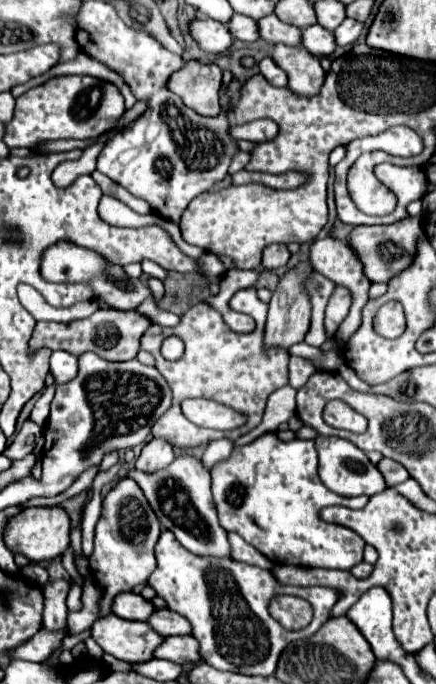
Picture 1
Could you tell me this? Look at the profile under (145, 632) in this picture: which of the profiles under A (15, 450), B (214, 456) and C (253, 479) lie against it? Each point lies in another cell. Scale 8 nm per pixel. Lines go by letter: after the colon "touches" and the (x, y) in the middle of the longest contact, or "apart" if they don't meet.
A: apart
B: apart
C: apart

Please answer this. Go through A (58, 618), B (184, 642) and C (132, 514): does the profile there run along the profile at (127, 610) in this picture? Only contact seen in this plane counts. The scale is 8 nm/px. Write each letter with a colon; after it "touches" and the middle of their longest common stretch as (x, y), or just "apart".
A: apart
B: apart
C: touches (116, 597)

